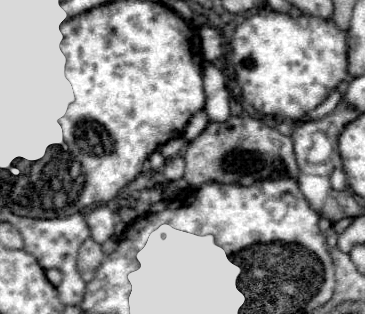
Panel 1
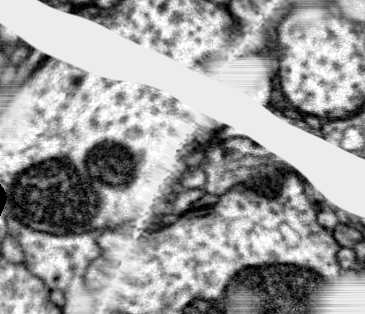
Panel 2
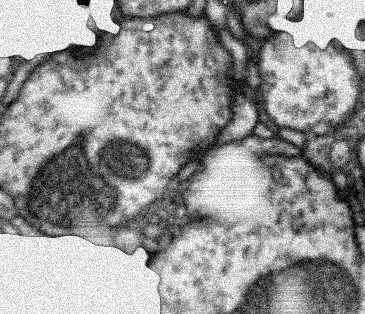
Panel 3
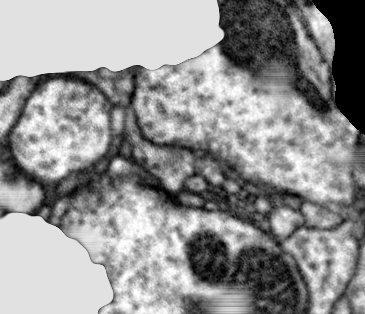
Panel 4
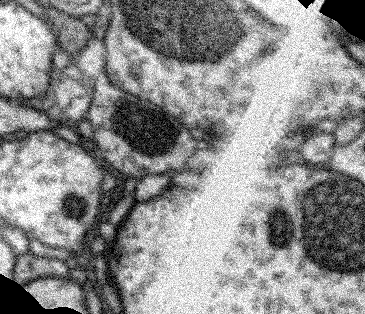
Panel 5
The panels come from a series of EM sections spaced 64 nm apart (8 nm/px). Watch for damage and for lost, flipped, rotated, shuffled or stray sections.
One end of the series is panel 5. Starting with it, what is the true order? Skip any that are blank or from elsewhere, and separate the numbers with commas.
5, 1, 2, 3, 4

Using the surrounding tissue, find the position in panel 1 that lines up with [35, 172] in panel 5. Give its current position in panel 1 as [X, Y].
[298, 70]

